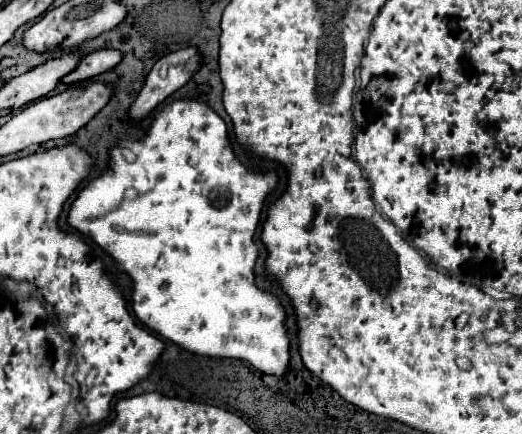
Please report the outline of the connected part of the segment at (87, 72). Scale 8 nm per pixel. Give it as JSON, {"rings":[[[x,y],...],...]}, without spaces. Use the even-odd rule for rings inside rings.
{"rings":[[[98,49],[94,53],[88,53],[78,67],[74,69],[74,73],[66,75],[62,79],[62,83],[72,85],[72,83],[80,83],[80,81],[88,81],[100,73],[106,73],[110,69],[114,69],[120,61],[122,61],[124,53],[120,53],[118,49]]]}

